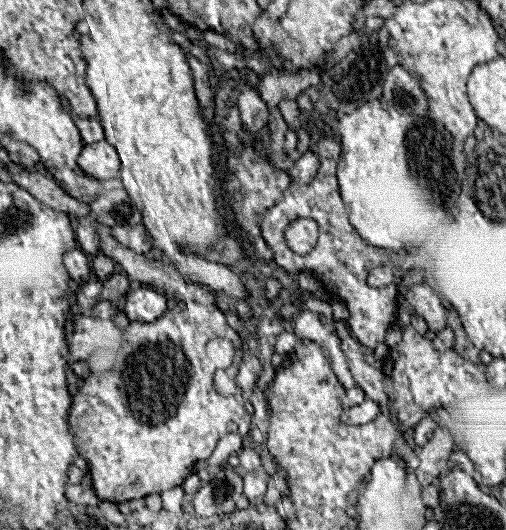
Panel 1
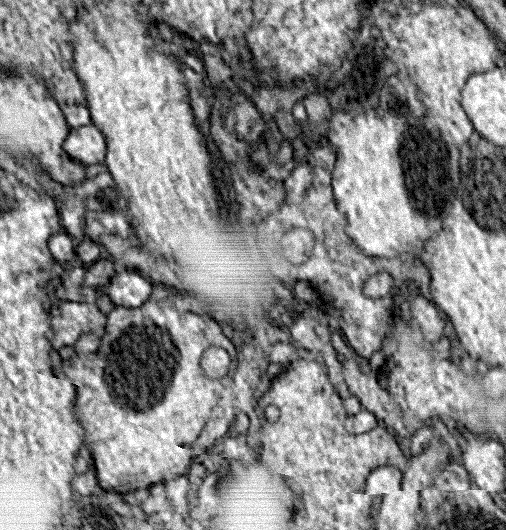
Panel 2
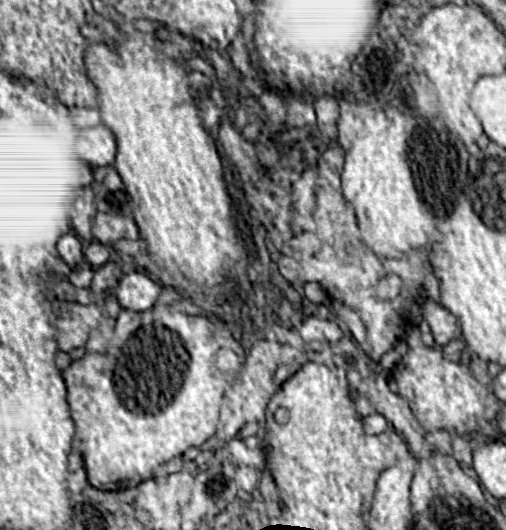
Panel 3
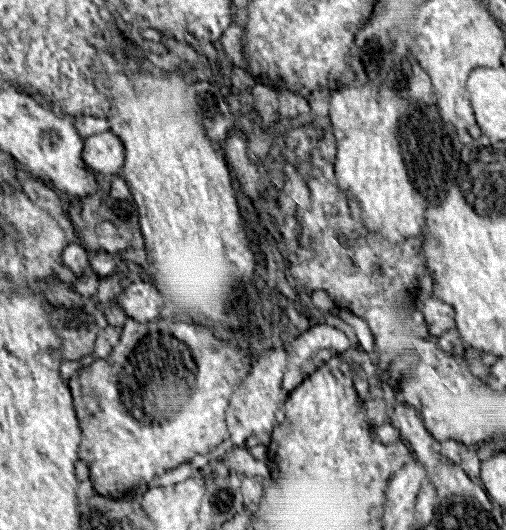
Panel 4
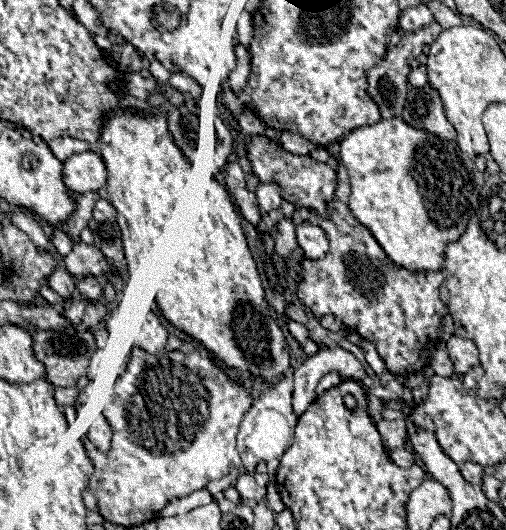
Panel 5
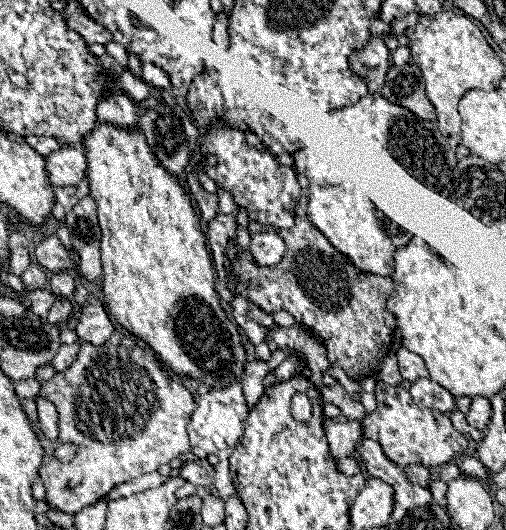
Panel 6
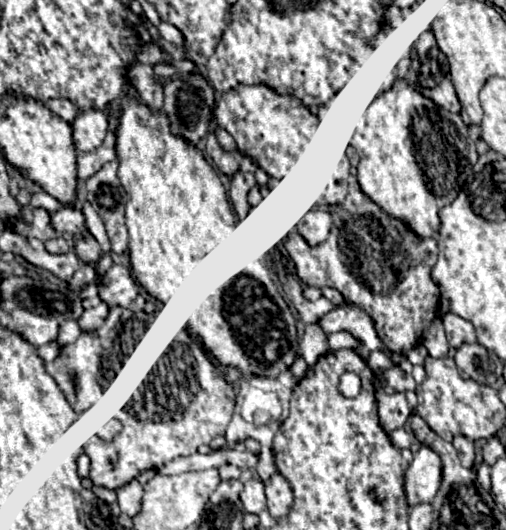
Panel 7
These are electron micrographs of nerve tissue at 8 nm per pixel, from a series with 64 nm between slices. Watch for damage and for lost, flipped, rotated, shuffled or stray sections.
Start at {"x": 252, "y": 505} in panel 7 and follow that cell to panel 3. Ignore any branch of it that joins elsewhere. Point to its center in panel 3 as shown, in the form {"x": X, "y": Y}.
{"x": 247, "y": 477}

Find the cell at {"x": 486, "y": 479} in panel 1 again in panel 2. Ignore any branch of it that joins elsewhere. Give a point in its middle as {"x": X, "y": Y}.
{"x": 485, "y": 458}

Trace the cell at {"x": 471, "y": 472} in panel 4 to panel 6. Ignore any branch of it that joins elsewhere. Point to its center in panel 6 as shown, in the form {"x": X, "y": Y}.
{"x": 438, "y": 488}

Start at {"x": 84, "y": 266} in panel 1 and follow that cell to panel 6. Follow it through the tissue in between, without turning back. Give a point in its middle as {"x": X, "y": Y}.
{"x": 34, "y": 278}

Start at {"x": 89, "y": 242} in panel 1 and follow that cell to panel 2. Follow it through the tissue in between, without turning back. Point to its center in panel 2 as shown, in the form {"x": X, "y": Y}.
{"x": 74, "y": 214}

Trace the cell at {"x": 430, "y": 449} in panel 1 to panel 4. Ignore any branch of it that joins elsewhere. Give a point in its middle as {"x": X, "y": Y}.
{"x": 425, "y": 508}

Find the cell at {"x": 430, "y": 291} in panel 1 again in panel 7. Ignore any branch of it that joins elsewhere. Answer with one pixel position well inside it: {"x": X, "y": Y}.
{"x": 459, "y": 331}

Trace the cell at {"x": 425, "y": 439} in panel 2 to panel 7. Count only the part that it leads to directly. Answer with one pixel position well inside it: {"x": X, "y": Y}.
{"x": 464, "y": 447}

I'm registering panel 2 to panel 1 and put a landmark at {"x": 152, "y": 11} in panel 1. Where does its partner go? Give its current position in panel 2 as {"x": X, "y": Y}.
{"x": 148, "y": 22}

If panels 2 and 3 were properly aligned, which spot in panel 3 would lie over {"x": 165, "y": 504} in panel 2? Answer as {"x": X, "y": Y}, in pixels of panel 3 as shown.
{"x": 156, "y": 502}

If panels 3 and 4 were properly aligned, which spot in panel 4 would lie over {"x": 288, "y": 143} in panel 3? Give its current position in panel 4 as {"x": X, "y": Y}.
{"x": 281, "y": 134}

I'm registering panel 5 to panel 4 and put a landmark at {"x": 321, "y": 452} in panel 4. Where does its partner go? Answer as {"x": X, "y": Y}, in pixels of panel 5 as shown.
{"x": 330, "y": 475}

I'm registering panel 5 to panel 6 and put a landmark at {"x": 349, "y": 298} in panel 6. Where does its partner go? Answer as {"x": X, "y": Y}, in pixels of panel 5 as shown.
{"x": 397, "y": 292}

